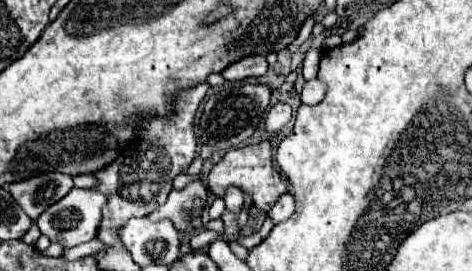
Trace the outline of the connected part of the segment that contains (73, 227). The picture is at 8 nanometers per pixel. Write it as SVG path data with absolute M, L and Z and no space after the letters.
M72 188L68 192L68 196L64 196L60 202L52 204L46 212L42 212L42 216L38 216L36 224L38 224L40 232L50 238L50 242L56 242L64 248L74 248L74 246L84 244L96 236L98 224L102 220L104 204L106 204L106 198L100 192L96 192L96 188L88 188L88 190Z

